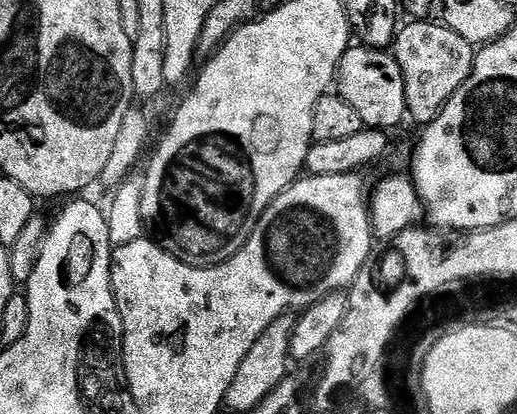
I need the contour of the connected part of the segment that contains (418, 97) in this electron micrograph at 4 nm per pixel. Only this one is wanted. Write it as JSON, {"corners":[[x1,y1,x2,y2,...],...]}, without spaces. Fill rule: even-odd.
{"corners":[[418,19,404,24,395,34,393,54,404,76,406,116,426,127,437,119,437,115,453,99,453,95,469,79,475,62,476,46,469,44,457,31,435,21],[407,25,407,26,406,26]]}

